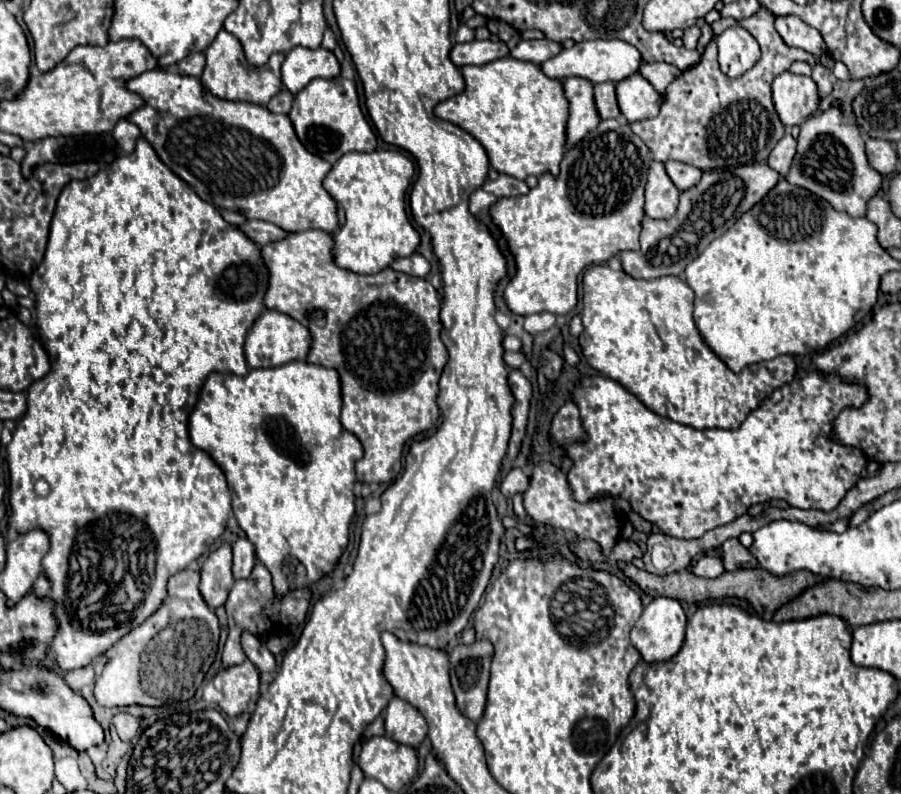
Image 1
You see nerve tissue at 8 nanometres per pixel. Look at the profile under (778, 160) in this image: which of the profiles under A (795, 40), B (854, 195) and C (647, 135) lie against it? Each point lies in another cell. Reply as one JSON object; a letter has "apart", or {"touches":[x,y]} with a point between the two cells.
{"A":"apart","B":{"touches":[792,159]},"C":{"touches":[775,145]}}

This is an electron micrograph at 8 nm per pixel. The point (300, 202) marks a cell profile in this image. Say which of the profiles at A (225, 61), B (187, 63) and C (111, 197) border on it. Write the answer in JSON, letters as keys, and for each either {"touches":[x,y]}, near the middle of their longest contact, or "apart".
{"A":{"touches":[227,99]},"B":{"touches":[185,75]},"C":{"touches":[177,175]}}

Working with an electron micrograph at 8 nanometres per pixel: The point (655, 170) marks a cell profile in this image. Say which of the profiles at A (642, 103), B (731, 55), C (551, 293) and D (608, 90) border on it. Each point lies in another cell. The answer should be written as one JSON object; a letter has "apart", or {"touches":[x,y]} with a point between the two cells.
{"A":"apart","B":"apart","C":{"touches":[644,188]},"D":"apart"}

